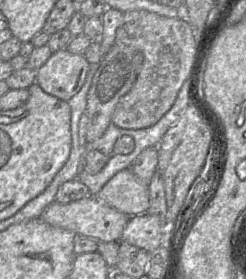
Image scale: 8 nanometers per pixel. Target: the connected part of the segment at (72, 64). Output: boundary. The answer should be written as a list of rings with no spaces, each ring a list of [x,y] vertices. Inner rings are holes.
[[[61,49],[37,70],[36,83],[44,92],[69,101],[83,86],[89,69],[84,55]]]

